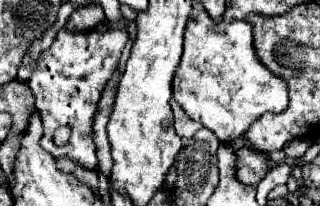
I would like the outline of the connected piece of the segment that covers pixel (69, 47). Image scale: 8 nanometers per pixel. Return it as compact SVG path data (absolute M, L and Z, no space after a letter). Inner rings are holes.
M63 28L59 30L51 48L41 54L39 64L27 84L35 94L35 106L43 120L45 132L41 138L41 146L53 158L65 154L75 162L83 164L85 168L97 168L97 154L93 144L93 116L101 92L117 66L125 42L127 42L127 34L121 30L103 32L103 34L89 30L83 34L73 34ZM59 126L71 128L71 138L65 146L55 146L53 142L53 132Z

